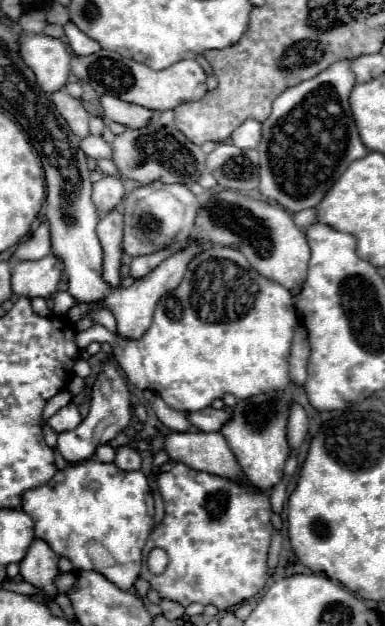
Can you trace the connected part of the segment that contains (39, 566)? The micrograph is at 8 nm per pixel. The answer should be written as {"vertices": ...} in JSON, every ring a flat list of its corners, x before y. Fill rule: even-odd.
{"vertices":[[33,540,31,548,27,550,25,558,19,564,21,566,21,576,23,576,25,582,33,584,37,590,47,594,49,598,55,598,57,596,55,578,59,576,57,562,59,562,59,558,47,546,47,542]]}

